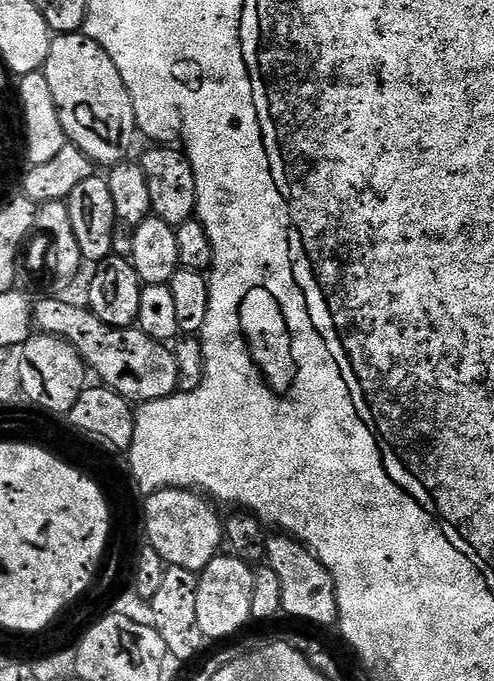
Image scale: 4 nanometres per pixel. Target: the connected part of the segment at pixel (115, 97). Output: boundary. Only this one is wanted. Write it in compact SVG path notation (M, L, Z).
M83 31L53 35L42 71L46 82L50 82L50 94L54 94L54 106L58 110L65 137L83 152L93 165L115 166L125 163L129 159L128 151L131 150L136 136L138 137L134 102L126 90L126 82L122 82L122 74L118 74L118 66L114 66L110 54L106 54L101 44L84 35Z

